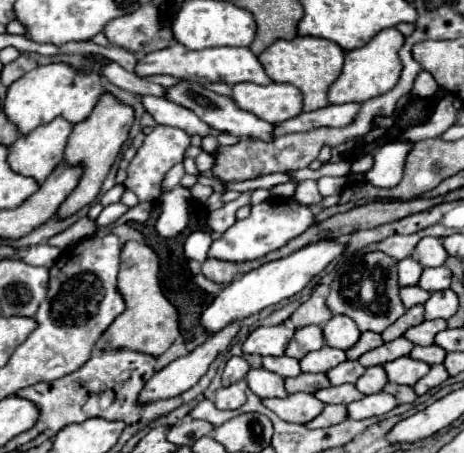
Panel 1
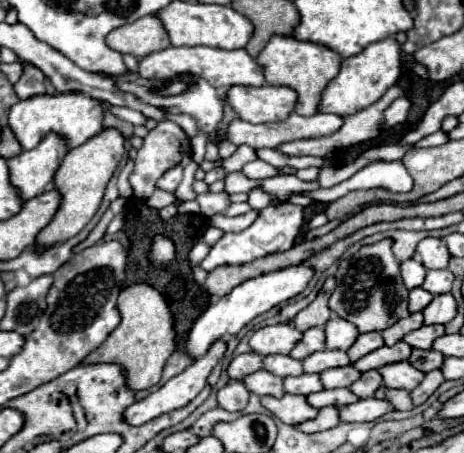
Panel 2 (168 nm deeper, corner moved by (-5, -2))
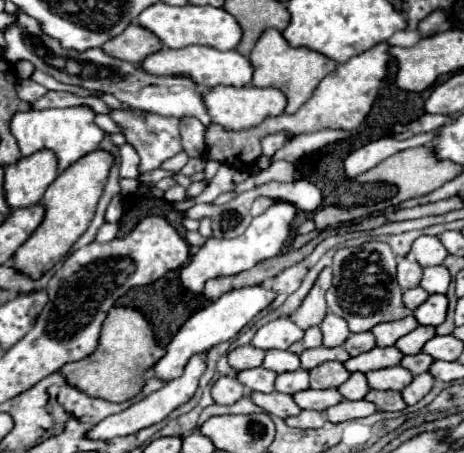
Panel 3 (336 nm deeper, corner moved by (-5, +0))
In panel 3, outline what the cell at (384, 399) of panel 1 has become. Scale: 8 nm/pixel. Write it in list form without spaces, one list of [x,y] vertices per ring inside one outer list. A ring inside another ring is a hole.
[[[340,401],[338,405],[334,407],[328,407],[324,411],[326,419],[332,421],[332,423],[342,423],[342,421],[348,421],[348,419],[360,419],[360,417],[368,417],[376,413],[376,405],[372,405],[370,401]]]

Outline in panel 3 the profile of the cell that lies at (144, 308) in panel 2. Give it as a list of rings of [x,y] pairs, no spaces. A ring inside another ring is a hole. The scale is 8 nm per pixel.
[[[112,307],[100,333],[98,347],[86,359],[80,359],[72,365],[64,365],[60,373],[66,377],[66,383],[86,393],[88,397],[100,397],[112,403],[122,403],[136,393],[140,393],[144,373],[164,355],[164,349],[156,345],[152,327],[144,315],[128,307]]]

